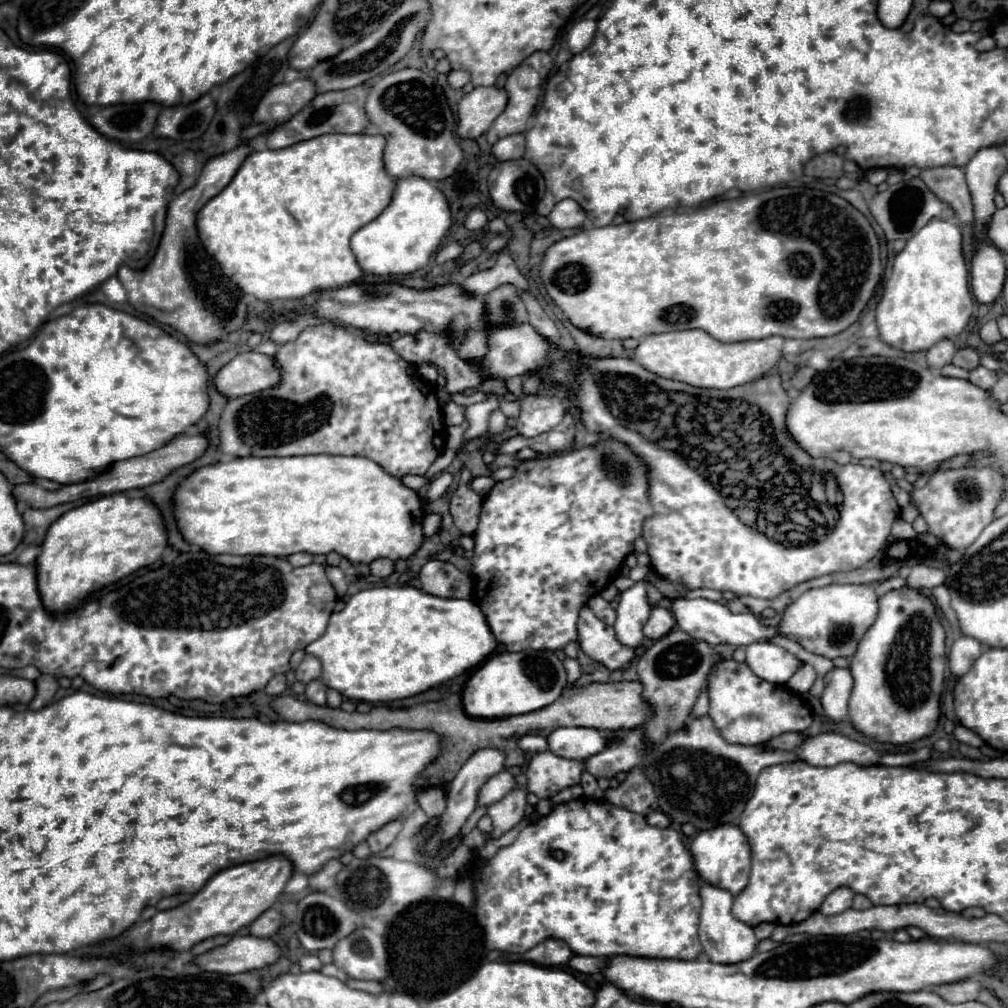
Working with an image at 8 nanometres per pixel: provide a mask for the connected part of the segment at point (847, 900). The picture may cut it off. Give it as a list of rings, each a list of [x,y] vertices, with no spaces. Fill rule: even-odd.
[[[840,887],[836,891],[832,891],[824,903],[820,905],[820,913],[822,915],[836,915],[836,913],[842,913],[846,909],[852,907],[852,897],[854,897],[854,891],[850,891],[848,887]]]

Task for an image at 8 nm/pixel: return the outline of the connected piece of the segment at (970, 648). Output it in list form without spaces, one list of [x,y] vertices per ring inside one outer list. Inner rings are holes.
[[[966,635],[958,637],[948,655],[950,671],[956,677],[966,675],[966,671],[970,671],[970,667],[974,665],[974,659],[978,659],[978,655],[982,655],[982,645],[976,639],[970,639]]]

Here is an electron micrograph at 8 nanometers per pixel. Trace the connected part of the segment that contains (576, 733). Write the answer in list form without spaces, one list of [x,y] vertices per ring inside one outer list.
[[[560,727],[548,735],[548,749],[564,759],[588,759],[600,753],[606,739],[588,727]]]

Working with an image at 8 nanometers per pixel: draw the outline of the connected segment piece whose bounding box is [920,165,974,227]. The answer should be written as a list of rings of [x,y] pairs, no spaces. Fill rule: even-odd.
[[[946,165],[946,167],[922,169],[920,179],[930,187],[930,191],[934,191],[934,195],[952,205],[962,225],[974,227],[974,207],[970,191],[966,187],[964,171],[960,167]]]

